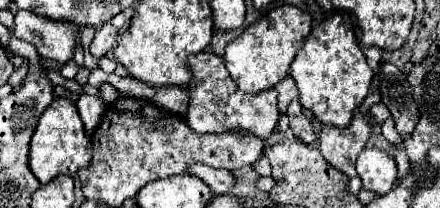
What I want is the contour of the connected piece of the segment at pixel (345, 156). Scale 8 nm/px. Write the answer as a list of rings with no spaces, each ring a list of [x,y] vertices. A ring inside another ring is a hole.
[[[356,112],[350,126],[324,128],[318,138],[320,144],[318,148],[330,166],[344,172],[348,178],[354,178],[356,176],[354,162],[360,150],[366,146],[368,136],[370,136],[370,120],[364,118],[360,112]]]

